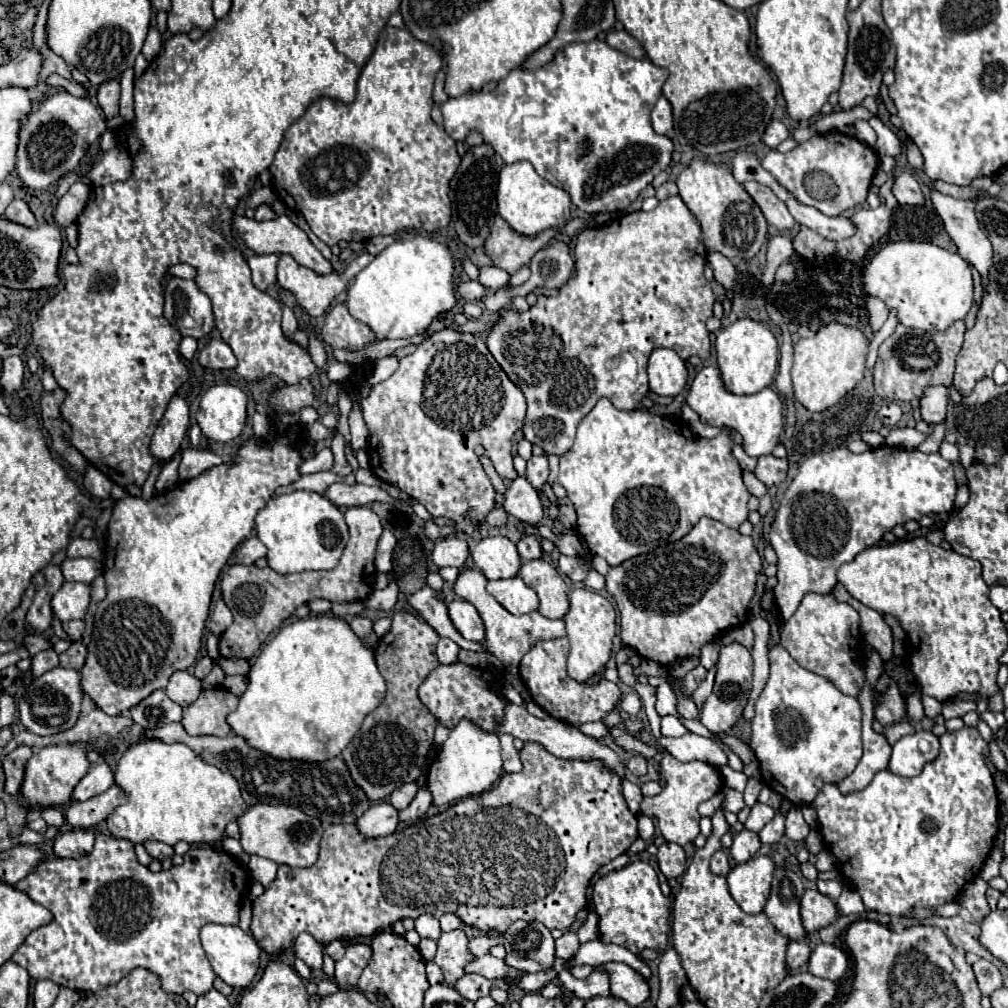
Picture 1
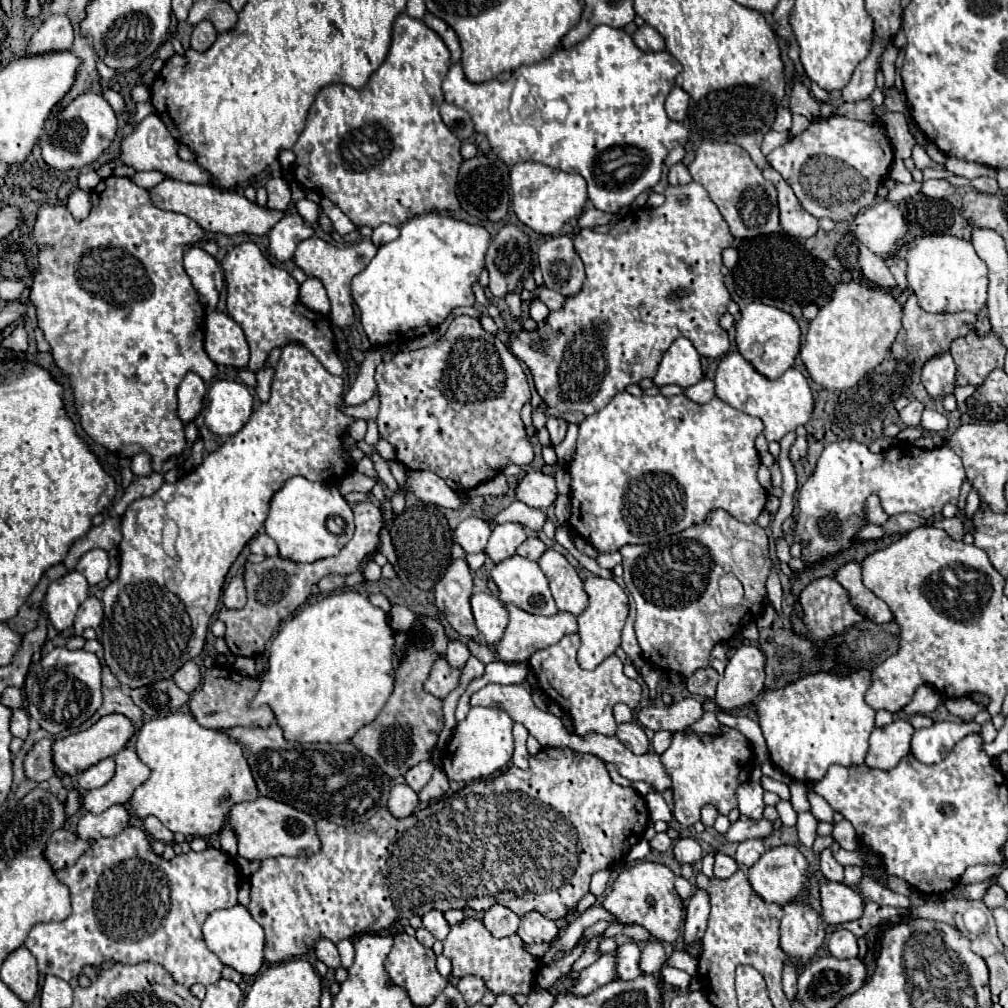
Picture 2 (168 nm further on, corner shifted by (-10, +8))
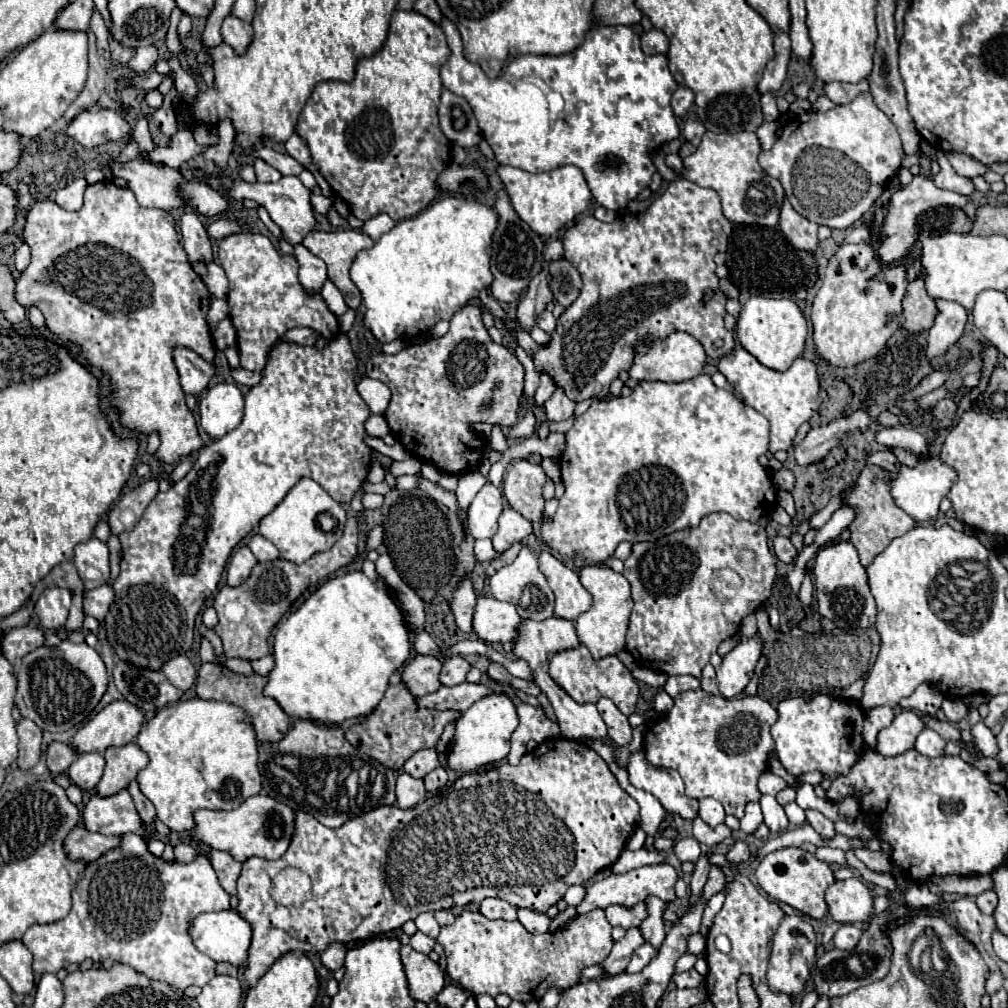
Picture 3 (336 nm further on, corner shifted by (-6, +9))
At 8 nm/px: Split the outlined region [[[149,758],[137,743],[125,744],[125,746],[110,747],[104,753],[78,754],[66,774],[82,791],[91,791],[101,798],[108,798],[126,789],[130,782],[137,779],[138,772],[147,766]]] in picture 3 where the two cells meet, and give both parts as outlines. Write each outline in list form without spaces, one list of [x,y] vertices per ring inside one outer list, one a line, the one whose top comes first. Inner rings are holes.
[[[137,743],[110,747],[104,752],[105,768],[95,794],[108,798],[126,789],[130,782],[137,779],[138,772],[147,766],[149,758]]]
[[[104,753],[78,754],[66,774],[75,785],[82,791],[95,792],[96,786],[104,774],[105,768]]]

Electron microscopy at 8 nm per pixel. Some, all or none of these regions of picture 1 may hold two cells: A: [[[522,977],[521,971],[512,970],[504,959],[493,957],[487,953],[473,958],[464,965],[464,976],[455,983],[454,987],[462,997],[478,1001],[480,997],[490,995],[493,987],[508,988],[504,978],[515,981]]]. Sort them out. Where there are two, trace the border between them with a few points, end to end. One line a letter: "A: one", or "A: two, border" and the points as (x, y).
A: two, border (464, 974), (478, 973), (490, 979), (503, 979)

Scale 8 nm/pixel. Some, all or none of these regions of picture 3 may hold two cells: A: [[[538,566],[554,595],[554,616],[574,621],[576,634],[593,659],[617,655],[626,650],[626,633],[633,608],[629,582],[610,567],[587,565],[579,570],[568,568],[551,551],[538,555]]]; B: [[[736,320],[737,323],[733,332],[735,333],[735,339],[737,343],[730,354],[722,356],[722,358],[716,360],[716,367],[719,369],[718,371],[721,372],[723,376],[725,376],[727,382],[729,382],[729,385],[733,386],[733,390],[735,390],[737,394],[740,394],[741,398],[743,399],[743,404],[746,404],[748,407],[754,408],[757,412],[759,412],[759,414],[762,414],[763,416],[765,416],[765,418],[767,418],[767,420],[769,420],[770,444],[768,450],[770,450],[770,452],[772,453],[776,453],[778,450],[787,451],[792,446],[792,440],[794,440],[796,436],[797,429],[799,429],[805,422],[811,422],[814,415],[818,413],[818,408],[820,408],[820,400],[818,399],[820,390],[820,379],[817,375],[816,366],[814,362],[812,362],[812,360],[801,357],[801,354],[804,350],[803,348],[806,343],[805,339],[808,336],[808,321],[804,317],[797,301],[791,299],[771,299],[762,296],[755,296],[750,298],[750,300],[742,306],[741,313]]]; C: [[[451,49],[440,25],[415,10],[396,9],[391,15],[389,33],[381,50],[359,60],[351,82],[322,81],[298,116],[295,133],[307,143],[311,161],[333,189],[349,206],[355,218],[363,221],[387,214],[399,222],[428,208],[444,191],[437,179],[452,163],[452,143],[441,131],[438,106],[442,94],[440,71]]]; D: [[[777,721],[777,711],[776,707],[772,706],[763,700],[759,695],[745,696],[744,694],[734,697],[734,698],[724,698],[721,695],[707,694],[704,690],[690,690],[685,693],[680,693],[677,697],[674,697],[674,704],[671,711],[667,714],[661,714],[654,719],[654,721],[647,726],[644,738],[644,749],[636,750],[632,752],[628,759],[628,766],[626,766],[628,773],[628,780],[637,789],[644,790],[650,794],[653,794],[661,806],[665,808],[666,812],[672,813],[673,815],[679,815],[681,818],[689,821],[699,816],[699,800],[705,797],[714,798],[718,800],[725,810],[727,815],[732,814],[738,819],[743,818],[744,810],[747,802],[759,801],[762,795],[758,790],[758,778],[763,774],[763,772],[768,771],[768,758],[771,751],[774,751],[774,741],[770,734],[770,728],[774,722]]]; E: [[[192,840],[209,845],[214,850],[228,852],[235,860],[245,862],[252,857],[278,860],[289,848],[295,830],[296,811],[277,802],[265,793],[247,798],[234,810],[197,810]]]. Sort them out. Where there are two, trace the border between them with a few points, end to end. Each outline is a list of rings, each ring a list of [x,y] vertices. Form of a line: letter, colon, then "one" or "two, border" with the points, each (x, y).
A: two, border (578, 570), (579, 581), (590, 595), (591, 604), (574, 621)
B: two, border (737, 342), (764, 365), (776, 371), (783, 371), (800, 357)
C: one
D: two, border (644, 749), (645, 756), (652, 763), (674, 769), (682, 780), (683, 793), (698, 800)
E: one

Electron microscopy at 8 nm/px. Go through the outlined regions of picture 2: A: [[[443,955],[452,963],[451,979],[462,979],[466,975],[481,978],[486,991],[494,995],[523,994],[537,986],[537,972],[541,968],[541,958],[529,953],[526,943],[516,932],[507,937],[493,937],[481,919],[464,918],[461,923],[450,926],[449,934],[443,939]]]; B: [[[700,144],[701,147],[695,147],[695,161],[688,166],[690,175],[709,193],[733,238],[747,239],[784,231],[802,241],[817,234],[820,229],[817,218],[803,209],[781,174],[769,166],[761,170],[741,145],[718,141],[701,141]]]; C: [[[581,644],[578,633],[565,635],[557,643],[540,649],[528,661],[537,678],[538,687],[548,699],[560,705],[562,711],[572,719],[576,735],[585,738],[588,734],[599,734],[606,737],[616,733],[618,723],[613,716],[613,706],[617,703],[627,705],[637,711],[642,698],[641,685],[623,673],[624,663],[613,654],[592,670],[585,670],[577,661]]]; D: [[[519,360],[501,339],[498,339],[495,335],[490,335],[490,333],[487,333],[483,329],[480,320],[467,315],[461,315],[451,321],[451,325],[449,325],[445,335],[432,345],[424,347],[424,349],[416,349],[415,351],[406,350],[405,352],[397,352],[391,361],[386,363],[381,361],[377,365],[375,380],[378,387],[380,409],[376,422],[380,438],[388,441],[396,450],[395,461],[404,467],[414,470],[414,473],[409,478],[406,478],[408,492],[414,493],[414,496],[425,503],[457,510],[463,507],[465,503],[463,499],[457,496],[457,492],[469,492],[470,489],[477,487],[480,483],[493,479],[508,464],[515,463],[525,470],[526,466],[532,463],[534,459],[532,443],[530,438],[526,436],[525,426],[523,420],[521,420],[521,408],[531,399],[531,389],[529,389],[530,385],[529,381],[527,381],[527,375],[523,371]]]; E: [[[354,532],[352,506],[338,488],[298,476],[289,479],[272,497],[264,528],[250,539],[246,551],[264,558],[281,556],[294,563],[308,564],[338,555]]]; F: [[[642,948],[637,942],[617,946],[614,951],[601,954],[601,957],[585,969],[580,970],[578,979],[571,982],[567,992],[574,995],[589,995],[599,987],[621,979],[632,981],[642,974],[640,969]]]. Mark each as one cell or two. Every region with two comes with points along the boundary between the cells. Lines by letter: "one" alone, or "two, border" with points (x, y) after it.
A: one
B: two, border (762, 170), (761, 172), (772, 182), (777, 192), (777, 208), (781, 230)
C: one
D: two, border (414, 471), (432, 470), (456, 492)
E: two, border (263, 529), (277, 545), (279, 555)
F: two, border (616, 950), (616, 964), (616, 978)

